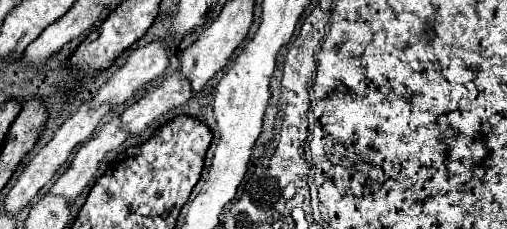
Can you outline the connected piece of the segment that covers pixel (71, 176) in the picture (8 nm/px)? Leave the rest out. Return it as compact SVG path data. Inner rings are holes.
M120 116L106 122L92 140L84 142L78 148L68 170L54 182L50 192L64 196L70 202L76 200L76 196L80 196L80 192L88 186L88 182L96 174L102 158L108 152L116 150L126 138L128 138L128 132L120 128Z

